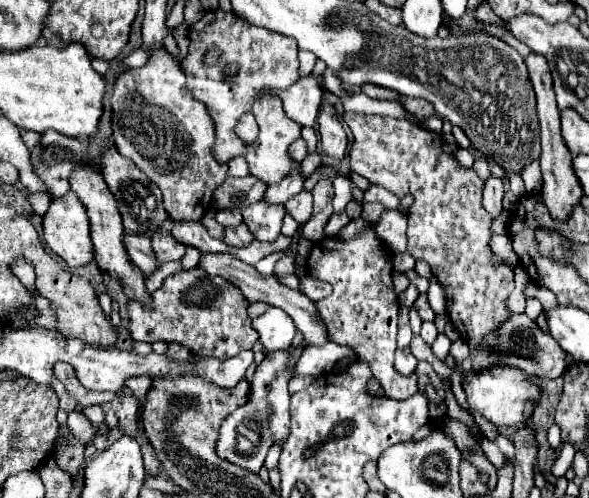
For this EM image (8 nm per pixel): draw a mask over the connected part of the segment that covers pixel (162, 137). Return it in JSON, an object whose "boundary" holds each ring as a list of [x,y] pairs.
{"boundary":[[[155,48],[143,68],[127,70],[117,78],[111,108],[119,154],[133,160],[163,190],[163,204],[171,218],[201,220],[213,202],[213,192],[227,178],[227,164],[219,164],[211,152],[215,122],[207,106],[187,90],[179,62],[163,48]]]}

